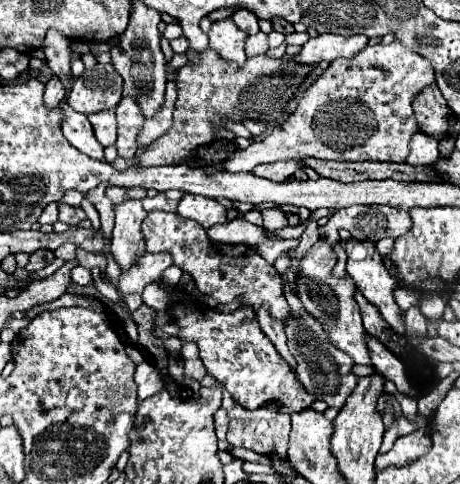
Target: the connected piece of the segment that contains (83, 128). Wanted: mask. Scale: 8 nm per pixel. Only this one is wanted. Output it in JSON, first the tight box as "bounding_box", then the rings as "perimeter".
{"bounding_box":[61,102,105,160],"perimeter":[[[63,102],[61,108],[65,112],[63,136],[69,140],[69,144],[95,160],[105,160],[103,146],[95,140],[95,134],[91,132],[91,124],[87,124],[87,116],[75,112],[67,102]]]}

